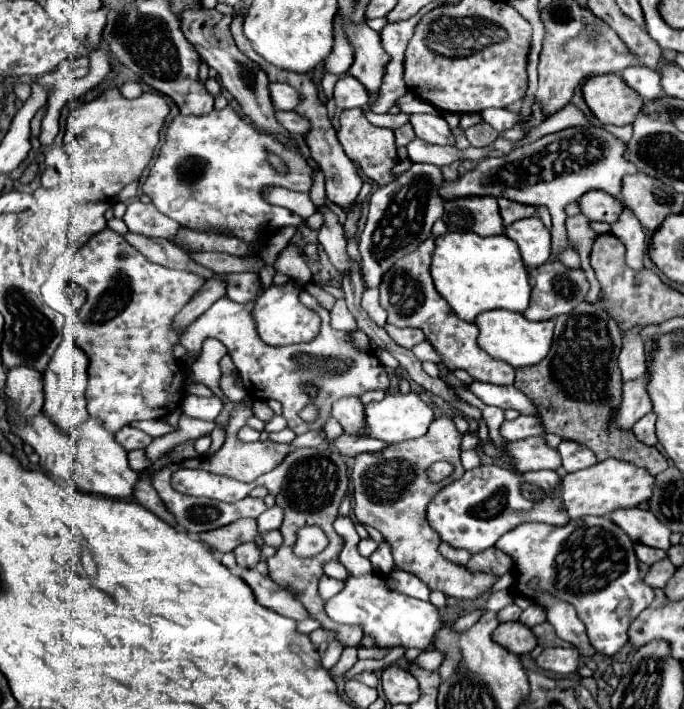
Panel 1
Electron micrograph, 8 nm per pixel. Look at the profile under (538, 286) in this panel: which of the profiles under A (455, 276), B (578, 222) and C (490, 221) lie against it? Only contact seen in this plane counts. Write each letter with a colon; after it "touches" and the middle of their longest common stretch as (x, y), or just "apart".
A: touches (530, 290)
B: touches (588, 283)
C: apart

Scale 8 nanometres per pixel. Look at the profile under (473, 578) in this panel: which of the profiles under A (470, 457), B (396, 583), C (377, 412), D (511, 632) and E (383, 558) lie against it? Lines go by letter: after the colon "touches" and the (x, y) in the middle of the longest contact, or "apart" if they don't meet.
A: touches (461, 462)
B: touches (416, 577)
C: touches (414, 438)
D: apart
E: touches (391, 551)

